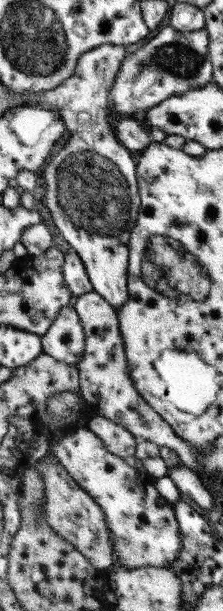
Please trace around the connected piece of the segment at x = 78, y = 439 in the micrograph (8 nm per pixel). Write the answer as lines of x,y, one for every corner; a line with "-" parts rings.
85,423
76,432
51,443
51,448
70,476
102,507
114,541
115,555
124,567
169,568
180,559
181,524
176,518
174,505
158,490
156,477
147,473
146,486
142,471
135,468
128,458
110,452
105,442

